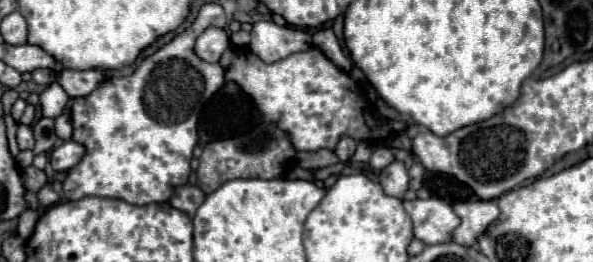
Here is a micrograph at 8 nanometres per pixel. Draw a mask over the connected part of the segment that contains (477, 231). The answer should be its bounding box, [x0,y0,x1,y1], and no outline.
[454,199,500,245]

